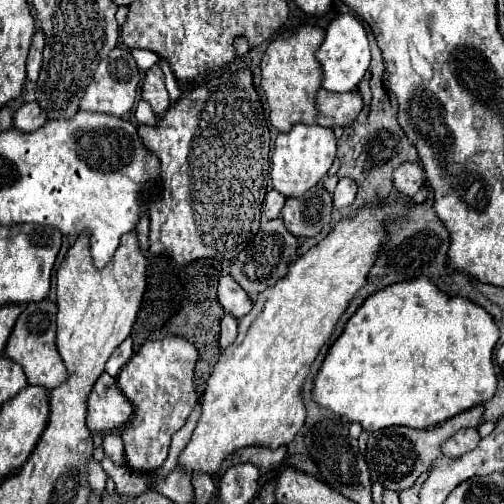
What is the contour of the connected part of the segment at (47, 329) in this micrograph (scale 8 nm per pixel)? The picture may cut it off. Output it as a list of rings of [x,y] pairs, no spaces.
[[[48,299],[40,301],[38,305],[36,303],[26,305],[14,325],[14,331],[12,331],[12,335],[6,343],[6,351],[4,351],[12,361],[22,365],[30,385],[42,385],[46,389],[58,387],[68,377],[66,365],[56,349],[56,311],[58,311],[56,305]]]

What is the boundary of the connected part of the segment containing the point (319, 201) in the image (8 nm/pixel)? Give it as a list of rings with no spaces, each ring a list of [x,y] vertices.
[[[316,185],[302,197],[286,199],[280,217],[292,235],[308,239],[316,237],[330,223],[330,213],[332,195],[322,185]]]

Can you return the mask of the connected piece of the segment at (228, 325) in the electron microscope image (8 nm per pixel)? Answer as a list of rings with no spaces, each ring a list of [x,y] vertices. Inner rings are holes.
[[[224,315],[222,317],[222,331],[220,331],[220,347],[226,349],[228,345],[234,343],[236,339],[236,333],[238,333],[238,321],[232,317],[232,315]]]

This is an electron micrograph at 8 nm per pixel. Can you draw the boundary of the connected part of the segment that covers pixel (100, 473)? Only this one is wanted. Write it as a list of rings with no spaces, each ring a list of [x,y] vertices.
[[[94,459],[88,463],[88,481],[90,481],[90,489],[92,489],[94,493],[104,491],[106,481],[108,481],[108,475],[104,473],[102,465],[100,465],[98,461],[94,461]]]

